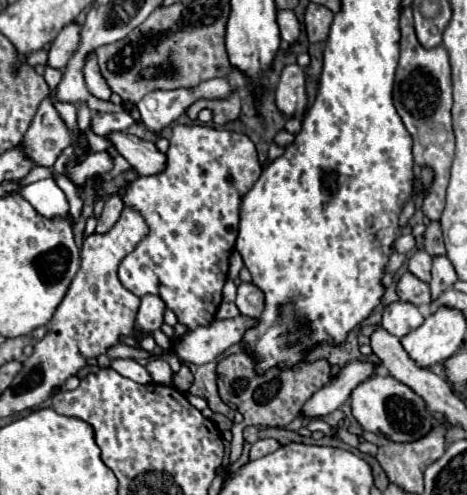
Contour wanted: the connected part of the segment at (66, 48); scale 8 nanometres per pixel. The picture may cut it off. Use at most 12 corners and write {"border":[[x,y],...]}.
{"border":[[69,24],[53,40],[47,66],[65,68],[75,44],[79,26]]}

